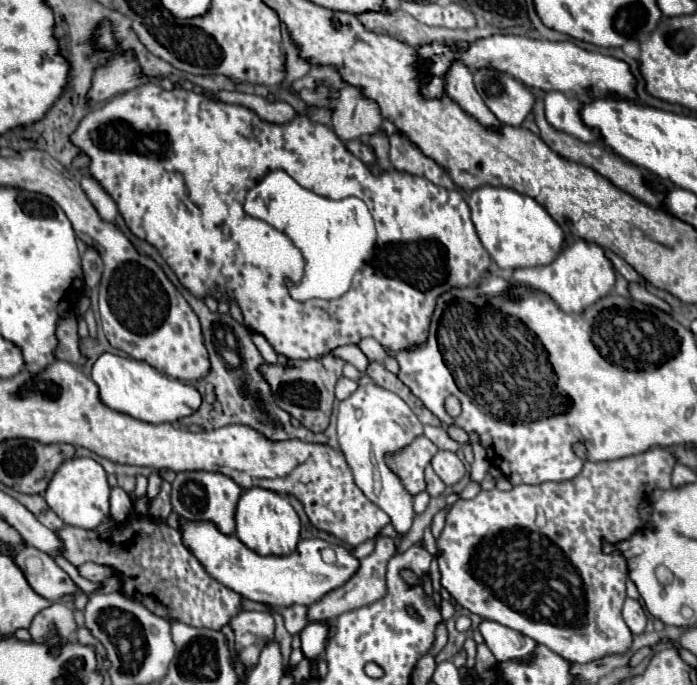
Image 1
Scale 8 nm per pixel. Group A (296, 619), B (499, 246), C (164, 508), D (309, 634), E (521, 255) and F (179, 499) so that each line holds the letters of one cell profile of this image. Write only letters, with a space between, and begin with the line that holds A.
A
B E
C
D
F

